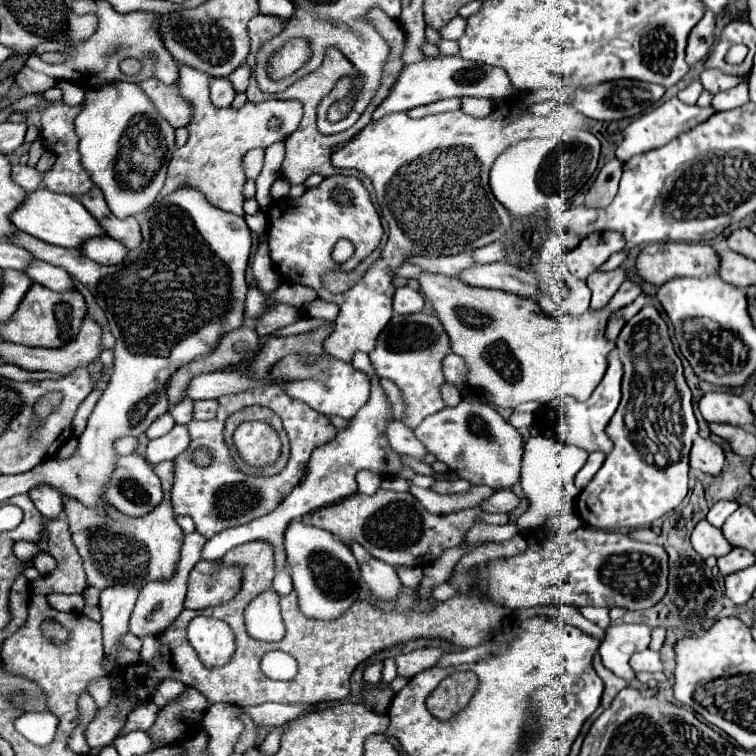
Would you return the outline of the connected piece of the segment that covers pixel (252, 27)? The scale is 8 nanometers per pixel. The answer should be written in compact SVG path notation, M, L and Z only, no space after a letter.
M257 15L249 21L249 37L251 37L251 51L249 51L249 63L253 65L253 59L255 57L255 51L257 47L261 47L265 41L269 41L273 35L281 33L283 27L285 27L287 20L279 19L278 17L271 15Z

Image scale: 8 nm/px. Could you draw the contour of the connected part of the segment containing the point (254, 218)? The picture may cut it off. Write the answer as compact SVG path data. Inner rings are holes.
M257 213L257 215L245 215L243 219L245 219L247 227L249 227L253 233L257 233L257 235L263 235L263 233L267 231L267 217L265 217L265 213Z

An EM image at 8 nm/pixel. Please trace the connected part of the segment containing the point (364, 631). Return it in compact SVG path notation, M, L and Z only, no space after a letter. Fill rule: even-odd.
M253 541L235 547L223 557L225 565L241 565L243 567L243 585L241 591L237 593L235 599L231 599L227 605L217 605L203 609L201 615L209 617L219 617L225 619L231 627L233 633L237 635L237 651L233 659L223 665L221 669L209 671L203 669L195 649L187 641L187 625L193 617L199 615L199 611L183 611L167 629L167 633L159 635L161 641L161 655L157 655L153 661L145 665L133 665L125 669L125 687L123 687L123 697L119 699L117 693L111 695L111 701L105 709L99 709L95 719L89 723L85 735L87 743L91 747L105 747L111 745L111 741L117 737L119 729L123 727L127 713L141 703L149 701L149 697L155 691L157 681L165 677L175 677L183 681L185 685L191 685L199 689L211 703L233 703L233 705L261 705L267 701L275 703L303 703L303 705L323 705L329 701L339 701L349 695L349 677L355 671L355 667L363 661L367 661L371 655L385 651L393 645L401 645L413 639L443 639L453 643L455 647L477 647L485 641L491 641L495 631L501 629L501 625L507 621L509 611L493 605L485 597L479 595L461 595L457 593L455 597L443 601L437 605L437 609L429 613L397 613L397 611L379 611L371 607L367 601L357 601L347 609L347 613L335 621L311 621L301 615L299 611L297 594L292 591L281 599L281 613L285 617L285 637L275 643L265 643L265 641L255 641L249 637L245 631L243 623L243 611L251 603L253 597L263 593L265 589L271 589L271 581L275 575L275 559L273 559L273 545L265 541ZM267 651L287 651L291 653L297 663L299 663L299 673L291 681L273 681L263 675L259 669L259 661ZM135 679L141 683L141 687L135 687Z

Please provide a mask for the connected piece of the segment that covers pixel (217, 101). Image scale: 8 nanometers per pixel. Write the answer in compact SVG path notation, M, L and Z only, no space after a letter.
M211 79L211 103L215 107L229 107L235 97L229 79Z

